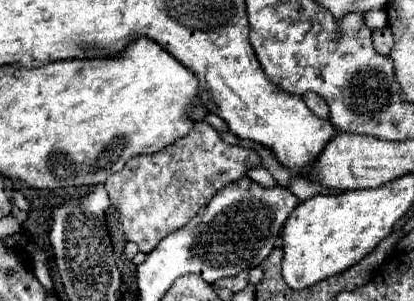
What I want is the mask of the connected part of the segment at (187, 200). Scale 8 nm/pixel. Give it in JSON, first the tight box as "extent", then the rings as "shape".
{"extent":[105,121,259,253],"shape":[[[201,121],[201,123],[195,123],[195,127],[191,129],[187,137],[177,139],[173,145],[151,155],[139,155],[129,159],[129,163],[125,163],[125,167],[119,173],[109,175],[109,179],[105,181],[105,189],[109,193],[111,205],[119,213],[119,221],[123,225],[123,233],[127,241],[137,243],[141,253],[151,253],[163,237],[185,227],[197,215],[197,211],[211,201],[211,197],[219,189],[245,177],[247,171],[257,165],[259,165],[259,157],[253,149],[245,149],[245,147],[229,145],[221,141],[219,133],[209,123]]]}

